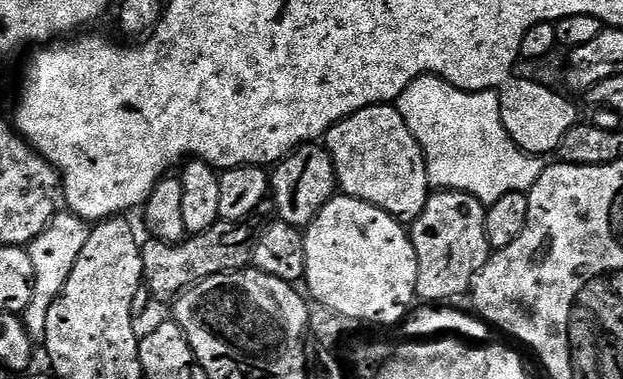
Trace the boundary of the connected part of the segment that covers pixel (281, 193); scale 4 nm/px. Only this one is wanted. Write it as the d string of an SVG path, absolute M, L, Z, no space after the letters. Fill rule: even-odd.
M321 144L299 145L293 153L277 162L274 171L270 177L272 201L274 197L274 205L278 208L277 220L284 223L299 227L312 224L319 211L336 196L338 172L329 151Z

